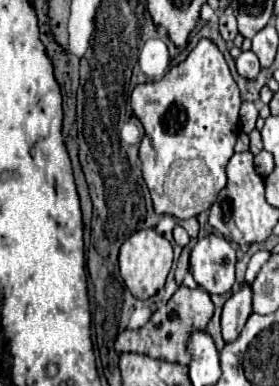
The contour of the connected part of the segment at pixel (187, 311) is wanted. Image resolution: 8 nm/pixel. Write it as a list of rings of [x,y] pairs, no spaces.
[[[181,285],[173,293],[173,297],[153,313],[149,323],[145,323],[137,331],[133,331],[133,329],[121,331],[117,341],[115,341],[115,351],[117,353],[125,353],[125,351],[143,353],[143,355],[149,355],[153,359],[175,361],[175,363],[187,365],[189,363],[189,353],[187,353],[189,333],[193,329],[205,329],[211,315],[213,315],[213,303],[211,303],[209,295],[201,289],[189,289],[189,287]]]

